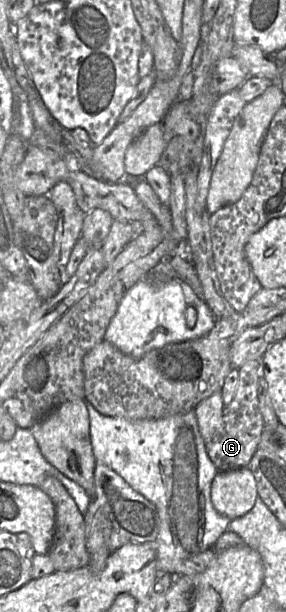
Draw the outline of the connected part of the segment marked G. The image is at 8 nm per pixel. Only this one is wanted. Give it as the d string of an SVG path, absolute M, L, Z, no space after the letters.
M248 360L239 367L238 371L239 379L234 398L223 408L218 429L211 439L205 442L207 454L218 471L247 467L258 448L264 427L258 401L258 379L262 375L262 361Z

